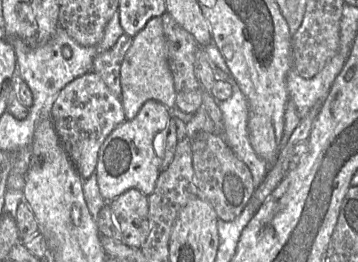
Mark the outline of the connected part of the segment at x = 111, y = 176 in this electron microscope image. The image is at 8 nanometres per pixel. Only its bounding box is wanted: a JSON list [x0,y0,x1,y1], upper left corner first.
[96,100,171,202]

